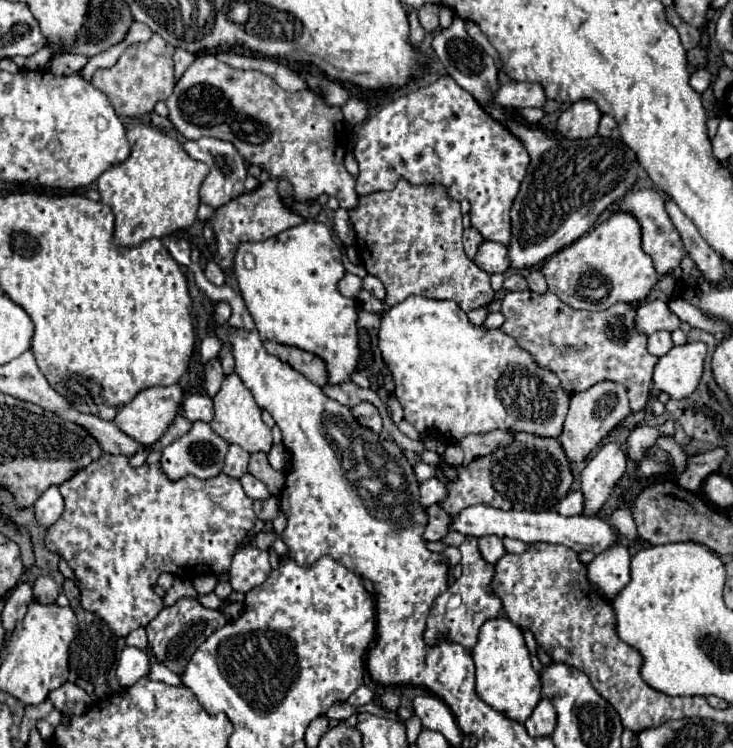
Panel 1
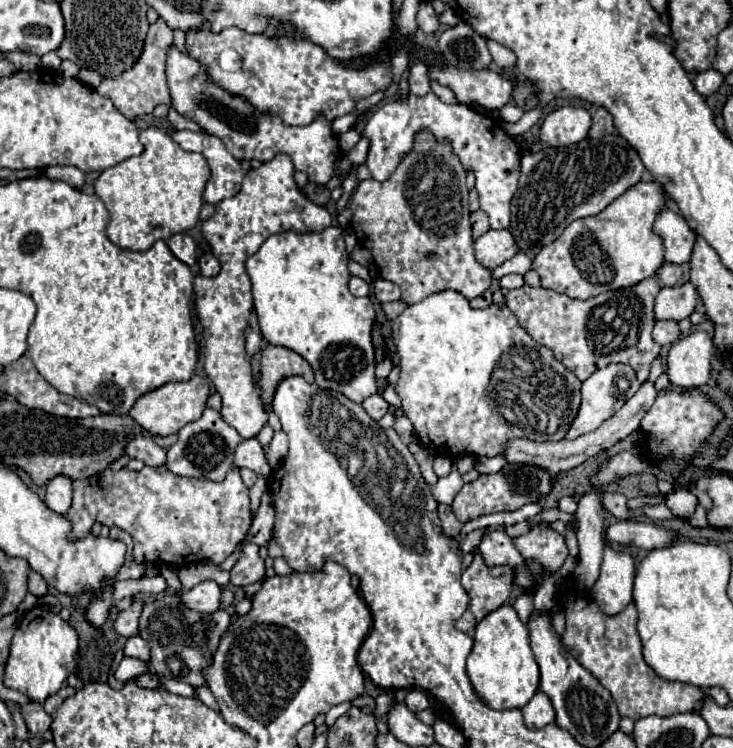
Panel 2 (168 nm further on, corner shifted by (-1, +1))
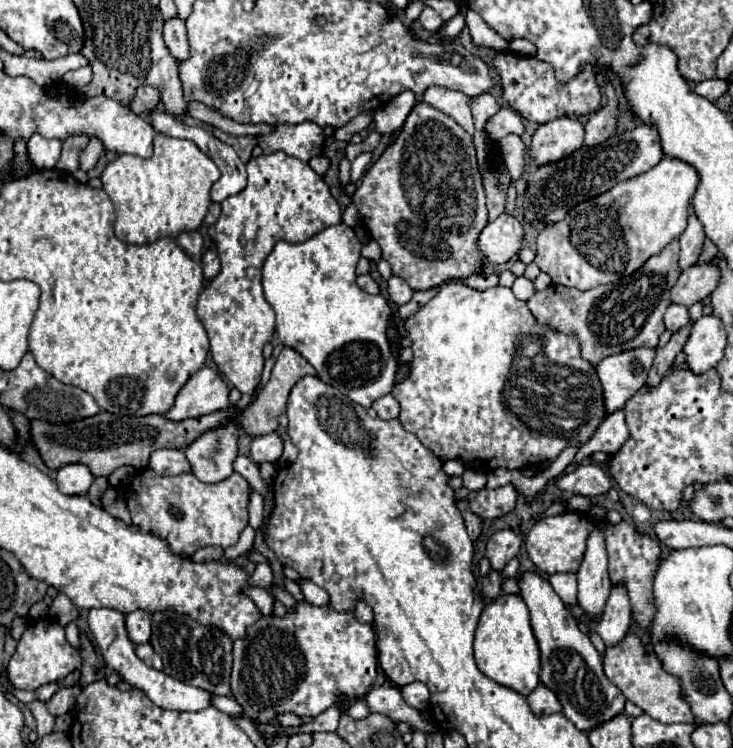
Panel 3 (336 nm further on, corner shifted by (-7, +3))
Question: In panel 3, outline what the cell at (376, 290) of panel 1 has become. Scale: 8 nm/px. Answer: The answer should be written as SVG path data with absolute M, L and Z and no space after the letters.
M392 276L392 278L388 280L388 294L390 294L390 300L392 300L394 304L402 306L402 304L410 302L414 290L406 284L406 280L402 280L402 278L398 278L398 276Z

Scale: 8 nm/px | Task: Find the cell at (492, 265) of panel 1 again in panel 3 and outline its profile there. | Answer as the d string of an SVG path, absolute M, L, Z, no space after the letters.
M502 214L494 222L486 224L486 228L480 234L478 244L480 244L480 250L482 250L482 254L486 256L488 262L492 262L492 264L506 264L508 260L512 260L518 254L518 250L522 248L522 240L524 240L522 224L512 214Z

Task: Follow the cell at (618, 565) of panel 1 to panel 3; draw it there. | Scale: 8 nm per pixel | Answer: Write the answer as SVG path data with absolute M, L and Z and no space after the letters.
M614 586L612 594L606 602L604 614L602 614L600 622L594 626L594 632L600 634L600 638L604 640L606 646L614 646L626 636L630 626L632 626L632 612L630 612L626 588Z

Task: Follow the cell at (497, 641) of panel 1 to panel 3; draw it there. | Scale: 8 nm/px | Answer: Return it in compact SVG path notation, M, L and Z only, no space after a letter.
M502 594L484 604L480 622L474 634L474 658L478 668L498 684L514 688L528 696L538 686L540 674L540 650L530 628L528 608L518 594Z

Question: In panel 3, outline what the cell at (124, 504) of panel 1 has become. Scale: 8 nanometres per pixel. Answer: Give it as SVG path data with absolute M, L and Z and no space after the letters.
M142 470L134 476L126 490L126 504L132 514L132 524L140 526L142 532L154 532L162 536L172 552L176 554L194 554L198 548L204 546L234 546L238 542L240 532L248 524L248 482L238 476L236 472L216 484L204 484L194 474L178 474L178 476L158 476L154 470Z

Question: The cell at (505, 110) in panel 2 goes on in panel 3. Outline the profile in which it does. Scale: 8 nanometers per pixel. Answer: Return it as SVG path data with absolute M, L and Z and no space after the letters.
M502 106L498 110L498 114L494 114L492 118L488 118L486 122L486 134L492 142L508 136L508 134L522 134L524 132L524 122L522 118L508 106Z

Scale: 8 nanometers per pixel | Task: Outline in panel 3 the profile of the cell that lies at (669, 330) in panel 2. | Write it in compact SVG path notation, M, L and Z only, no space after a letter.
M670 304L670 308L666 310L664 314L664 324L670 332L676 332L678 328L686 326L690 322L690 316L688 316L688 308L682 306L682 304Z

